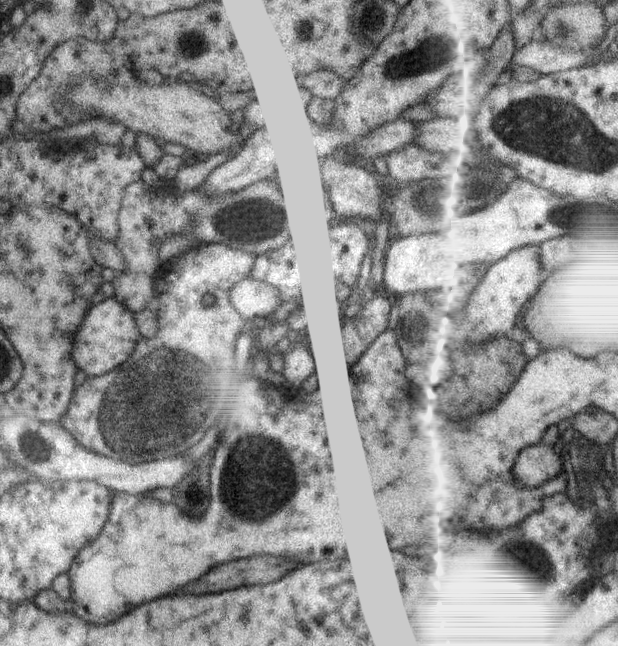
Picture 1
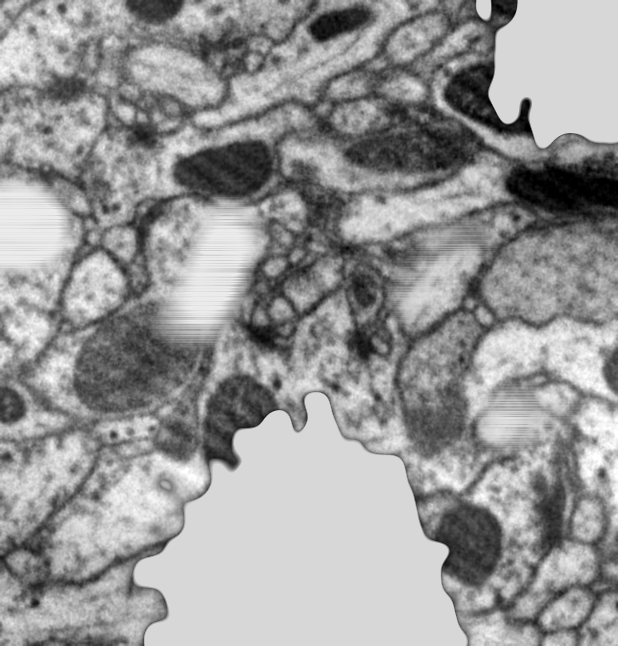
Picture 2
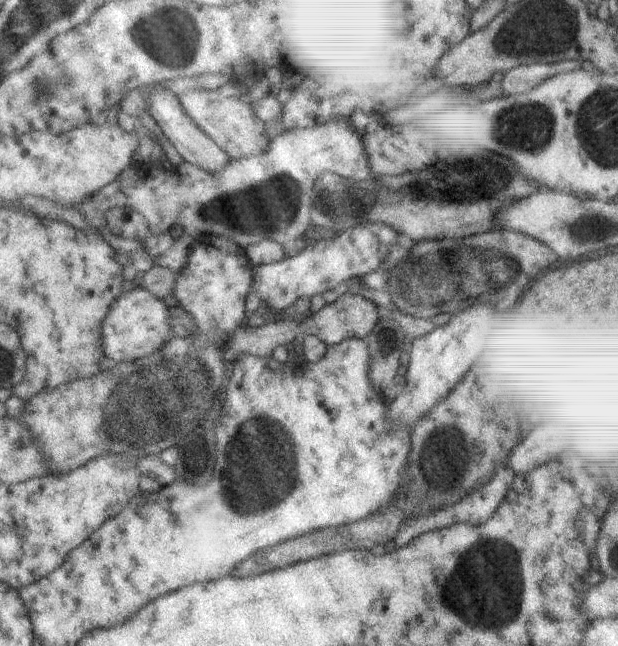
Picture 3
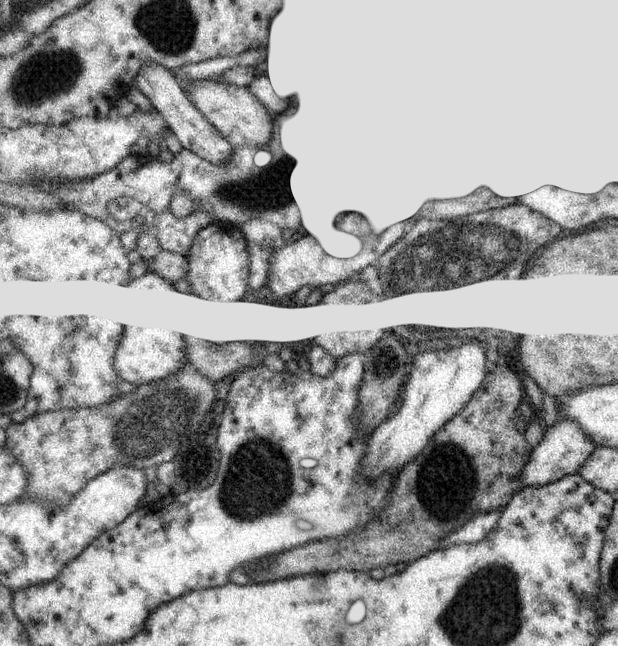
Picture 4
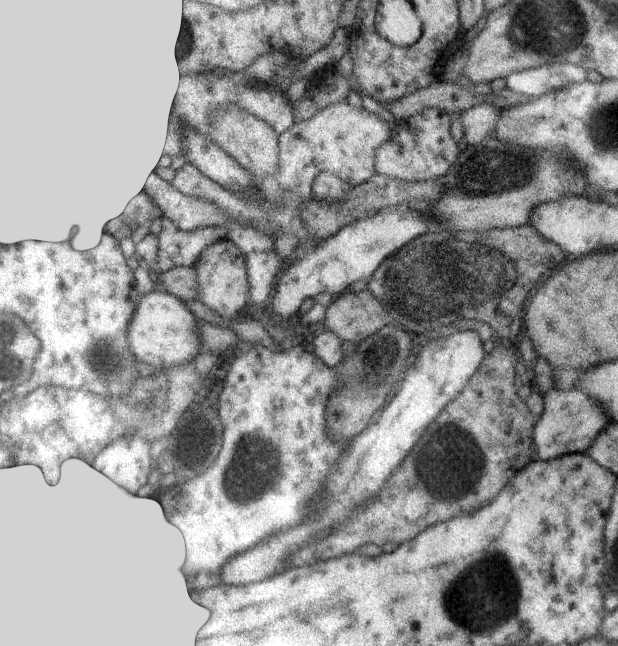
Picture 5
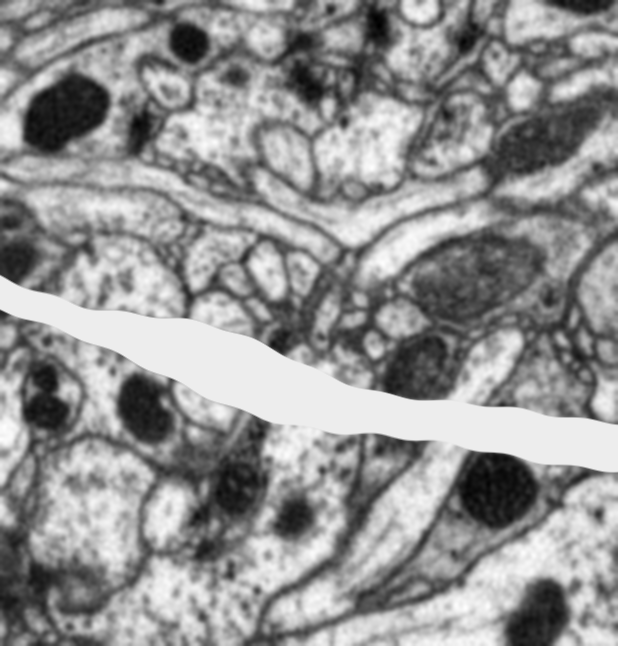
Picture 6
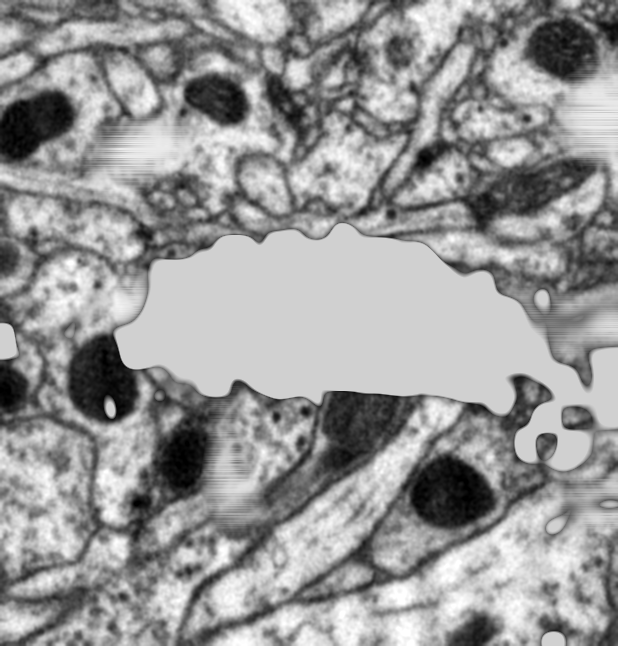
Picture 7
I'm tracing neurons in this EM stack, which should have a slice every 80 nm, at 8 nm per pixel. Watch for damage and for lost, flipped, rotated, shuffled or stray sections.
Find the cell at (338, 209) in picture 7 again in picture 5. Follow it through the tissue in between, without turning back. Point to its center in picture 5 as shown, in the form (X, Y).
(344, 140)

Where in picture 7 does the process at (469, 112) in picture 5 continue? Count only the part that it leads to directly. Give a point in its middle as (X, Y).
(513, 153)

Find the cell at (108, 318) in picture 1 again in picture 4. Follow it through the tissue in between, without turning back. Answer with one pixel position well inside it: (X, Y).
(152, 348)

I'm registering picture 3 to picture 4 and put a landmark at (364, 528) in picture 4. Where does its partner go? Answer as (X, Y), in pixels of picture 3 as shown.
(364, 508)

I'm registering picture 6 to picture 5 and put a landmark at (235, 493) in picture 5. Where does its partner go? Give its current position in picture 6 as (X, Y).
(282, 535)

